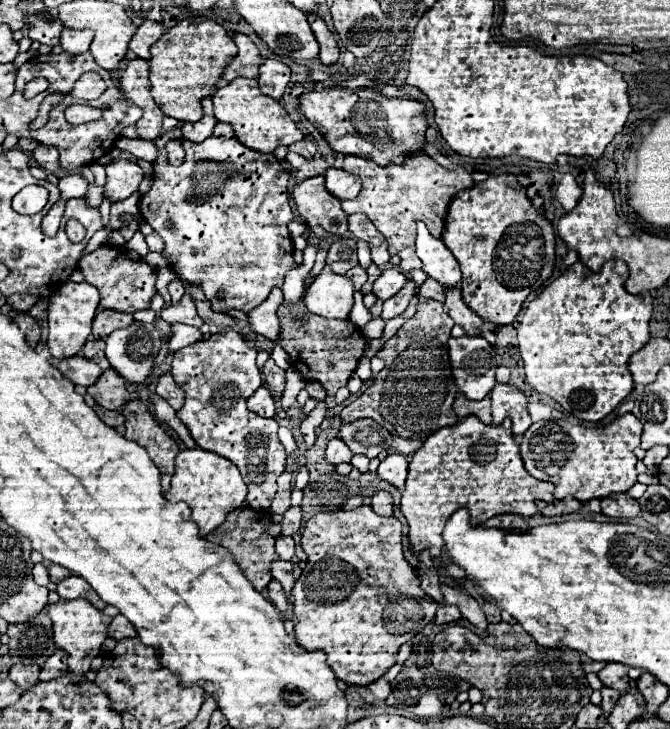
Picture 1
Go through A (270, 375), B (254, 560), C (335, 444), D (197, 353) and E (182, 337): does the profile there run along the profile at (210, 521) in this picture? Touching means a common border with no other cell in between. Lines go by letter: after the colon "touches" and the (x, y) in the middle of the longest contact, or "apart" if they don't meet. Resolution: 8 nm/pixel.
A: apart
B: touches (225, 518)
C: apart
D: touches (233, 464)
E: apart

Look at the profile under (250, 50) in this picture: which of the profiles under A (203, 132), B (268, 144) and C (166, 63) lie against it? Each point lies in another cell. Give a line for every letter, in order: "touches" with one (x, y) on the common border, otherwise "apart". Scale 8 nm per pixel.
A: apart
B: touches (242, 76)
C: touches (232, 56)

